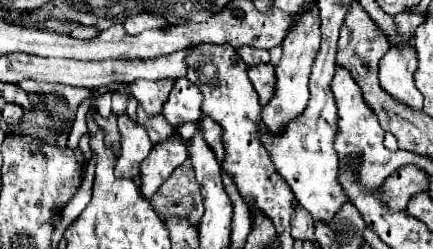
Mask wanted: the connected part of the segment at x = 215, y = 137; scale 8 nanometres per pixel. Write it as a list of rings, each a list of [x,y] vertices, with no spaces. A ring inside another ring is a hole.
[[[205,117],[205,121],[203,121],[203,129],[205,129],[205,141],[209,141],[209,145],[213,145],[217,161],[223,163],[225,147],[223,147],[223,141],[221,141],[221,125],[217,125],[213,119]]]

